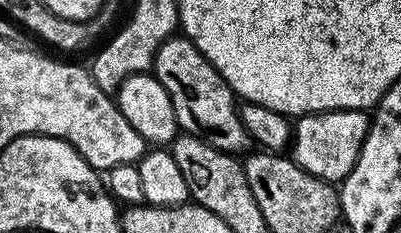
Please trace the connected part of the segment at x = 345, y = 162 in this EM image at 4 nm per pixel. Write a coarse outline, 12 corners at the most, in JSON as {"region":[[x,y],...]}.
{"region":[[368,111],[310,112],[296,121],[291,158],[340,182],[369,133]]}

